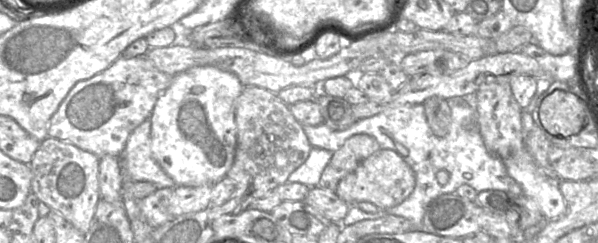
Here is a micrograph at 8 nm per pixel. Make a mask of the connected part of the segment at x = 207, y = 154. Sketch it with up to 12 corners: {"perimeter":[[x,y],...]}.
{"perimeter":[[231,72],[173,76],[149,117],[176,186],[213,185],[236,152]]}

